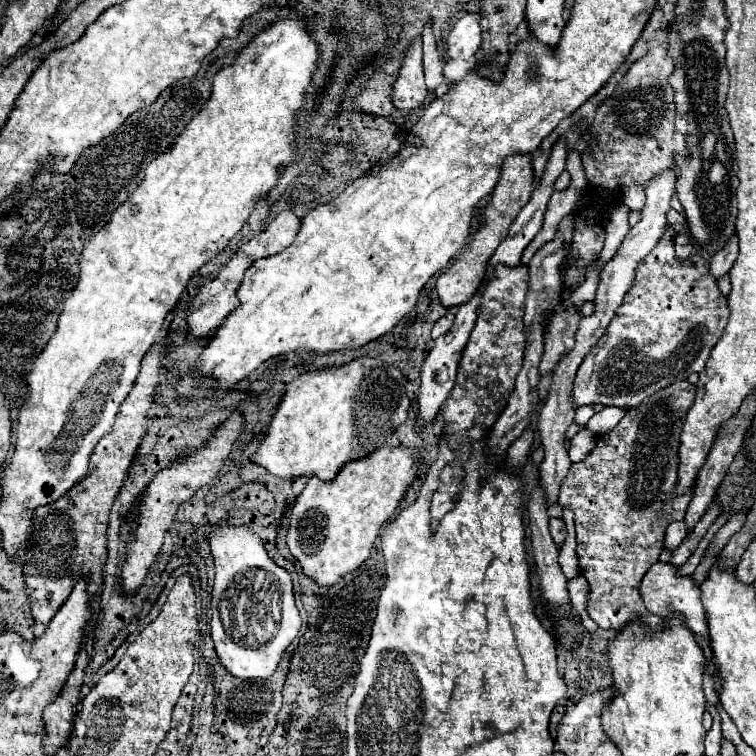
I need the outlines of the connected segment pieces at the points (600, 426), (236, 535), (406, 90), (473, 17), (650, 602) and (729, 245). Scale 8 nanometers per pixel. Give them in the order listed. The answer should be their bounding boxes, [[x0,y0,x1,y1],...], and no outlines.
[[586,408,626,436],[208,528,302,678],[394,38,426,112],[448,12,482,60],[640,562,706,636],[710,232,738,278]]

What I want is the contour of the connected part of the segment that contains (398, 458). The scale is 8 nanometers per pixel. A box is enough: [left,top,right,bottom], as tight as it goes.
[286,446,416,586]

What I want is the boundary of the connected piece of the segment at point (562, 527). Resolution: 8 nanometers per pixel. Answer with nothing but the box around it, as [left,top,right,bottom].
[550,518,568,550]

